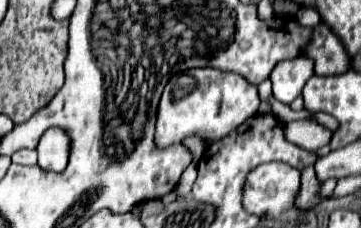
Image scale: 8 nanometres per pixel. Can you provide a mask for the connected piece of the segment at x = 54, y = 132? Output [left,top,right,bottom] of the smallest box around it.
[37,127,71,173]

